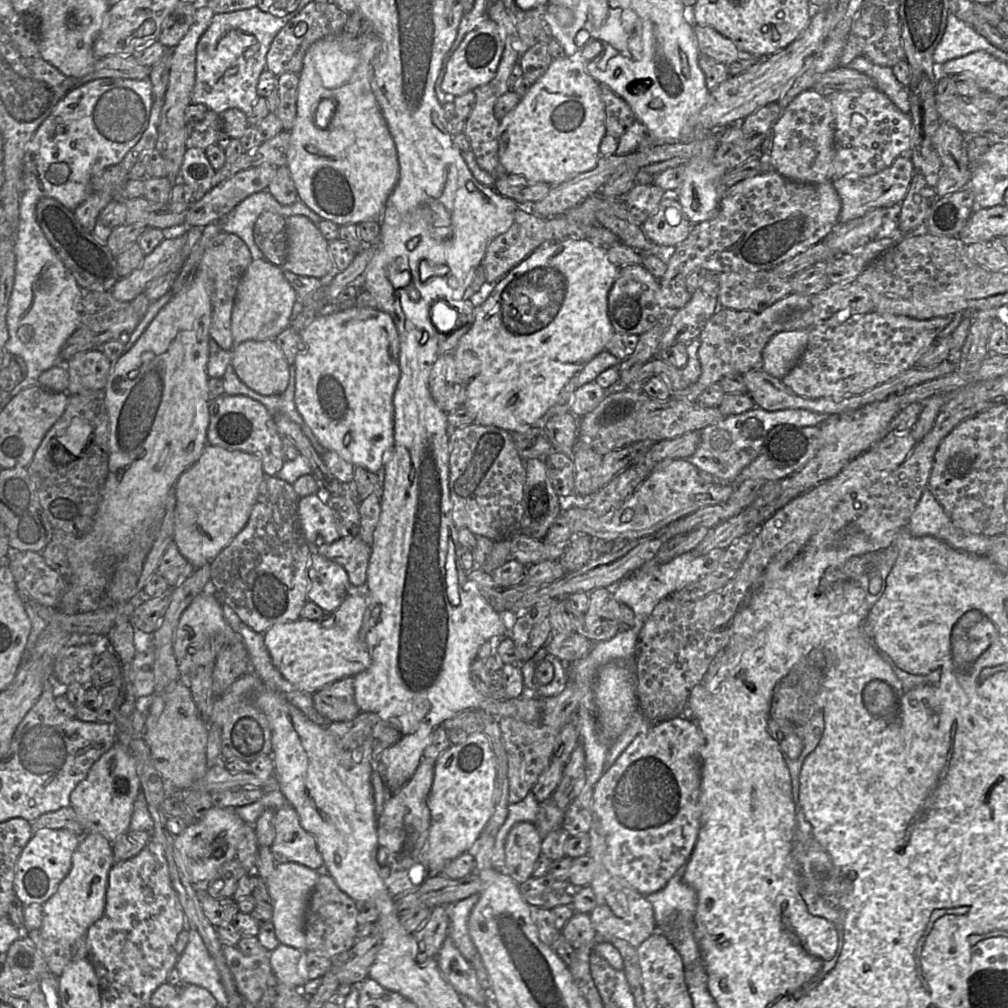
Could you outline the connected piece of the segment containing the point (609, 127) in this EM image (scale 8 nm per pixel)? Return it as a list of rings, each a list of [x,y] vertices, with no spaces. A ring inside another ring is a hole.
[[[600,85],[600,96],[605,108],[606,134],[618,140],[634,123],[635,115],[630,106],[605,85]]]

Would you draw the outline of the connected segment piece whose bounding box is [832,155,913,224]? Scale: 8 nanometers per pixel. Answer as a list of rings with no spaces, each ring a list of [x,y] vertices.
[[[901,155],[893,164],[871,176],[847,176],[833,179],[832,184],[840,198],[838,223],[859,218],[876,208],[900,204],[906,196],[913,174],[913,163],[908,155]]]

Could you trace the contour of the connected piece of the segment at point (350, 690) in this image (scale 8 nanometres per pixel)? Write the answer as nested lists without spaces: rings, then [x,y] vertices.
[[[354,678],[338,680],[312,694],[316,711],[330,722],[349,722],[359,713],[354,699]]]

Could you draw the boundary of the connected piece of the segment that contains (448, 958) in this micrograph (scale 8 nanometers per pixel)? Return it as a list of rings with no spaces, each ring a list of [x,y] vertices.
[[[447,936],[436,960],[444,979],[458,992],[466,995],[479,1004],[485,1004],[490,993],[478,982],[471,962],[466,960]]]

